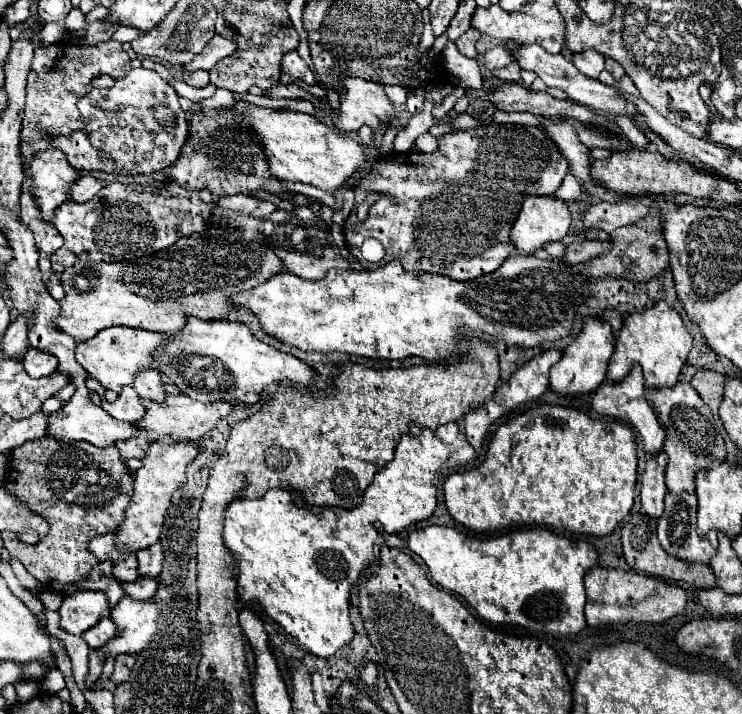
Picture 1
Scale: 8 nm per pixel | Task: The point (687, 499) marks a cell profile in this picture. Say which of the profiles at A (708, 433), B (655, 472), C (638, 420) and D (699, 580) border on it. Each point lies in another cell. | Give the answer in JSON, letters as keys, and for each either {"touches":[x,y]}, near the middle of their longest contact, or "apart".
{"A":{"touches":[680,492]},"B":{"touches":[664,505]},"C":"apart","D":{"touches":[673,554]}}

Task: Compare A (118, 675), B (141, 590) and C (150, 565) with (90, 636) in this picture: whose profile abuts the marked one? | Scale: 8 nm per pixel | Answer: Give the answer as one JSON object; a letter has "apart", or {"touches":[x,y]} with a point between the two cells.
{"A":"apart","B":"apart","C":"apart"}

